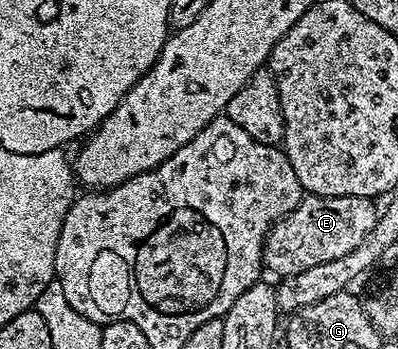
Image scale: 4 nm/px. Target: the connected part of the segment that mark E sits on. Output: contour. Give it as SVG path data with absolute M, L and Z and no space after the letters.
M304 194L303 200L285 216L279 219L267 234L263 243L263 267L271 270L278 277L305 273L305 269L313 269L313 265L325 265L325 261L337 261L337 257L345 257L345 253L353 253L365 237L373 230L377 218L376 204L365 197L329 197L328 195Z

